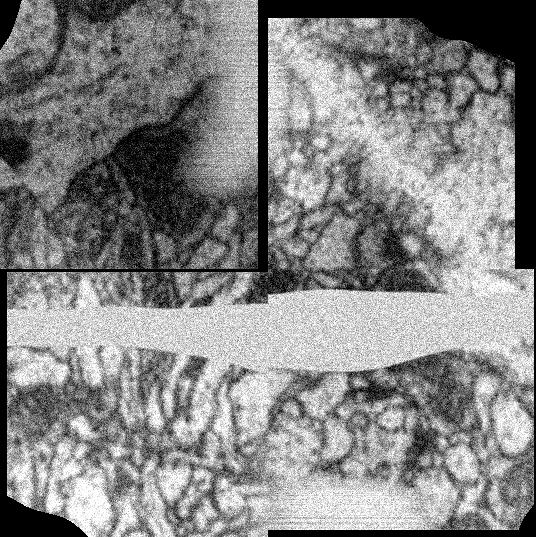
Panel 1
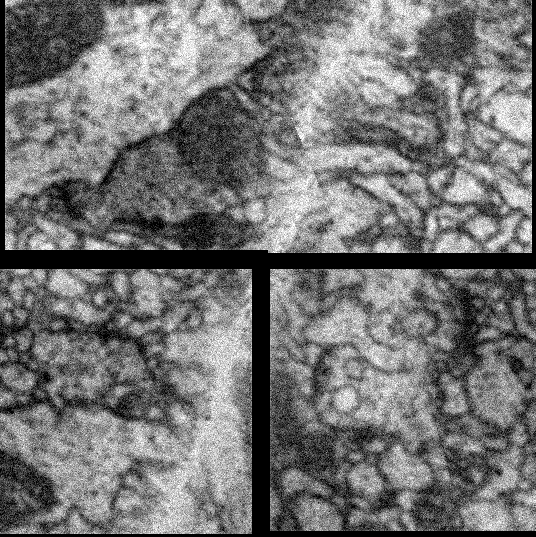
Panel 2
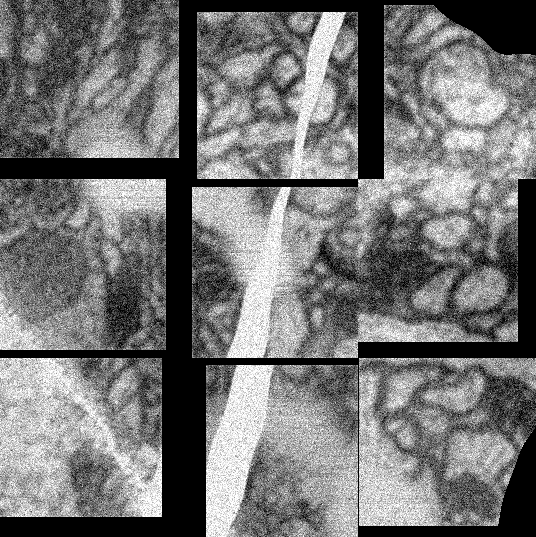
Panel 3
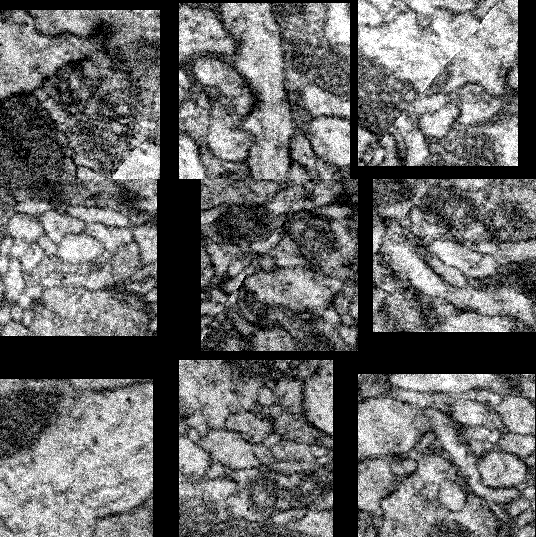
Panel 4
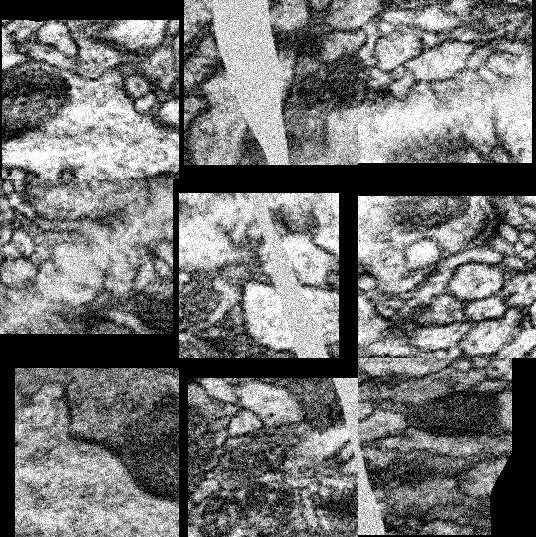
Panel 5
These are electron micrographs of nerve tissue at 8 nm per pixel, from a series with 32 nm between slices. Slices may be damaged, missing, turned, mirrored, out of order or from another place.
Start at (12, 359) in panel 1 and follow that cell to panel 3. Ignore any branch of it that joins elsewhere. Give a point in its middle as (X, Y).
(33, 53)

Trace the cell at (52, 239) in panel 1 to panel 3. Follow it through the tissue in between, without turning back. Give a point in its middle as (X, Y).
(35, 128)

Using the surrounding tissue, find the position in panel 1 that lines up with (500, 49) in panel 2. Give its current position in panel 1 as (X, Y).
(29, 467)

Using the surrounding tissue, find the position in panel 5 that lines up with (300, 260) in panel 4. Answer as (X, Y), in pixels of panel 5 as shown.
(186, 278)

